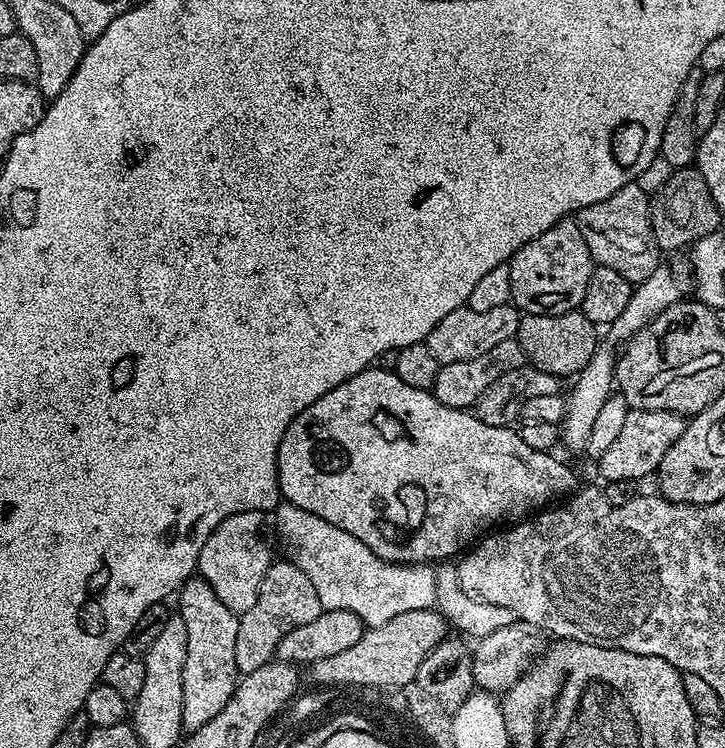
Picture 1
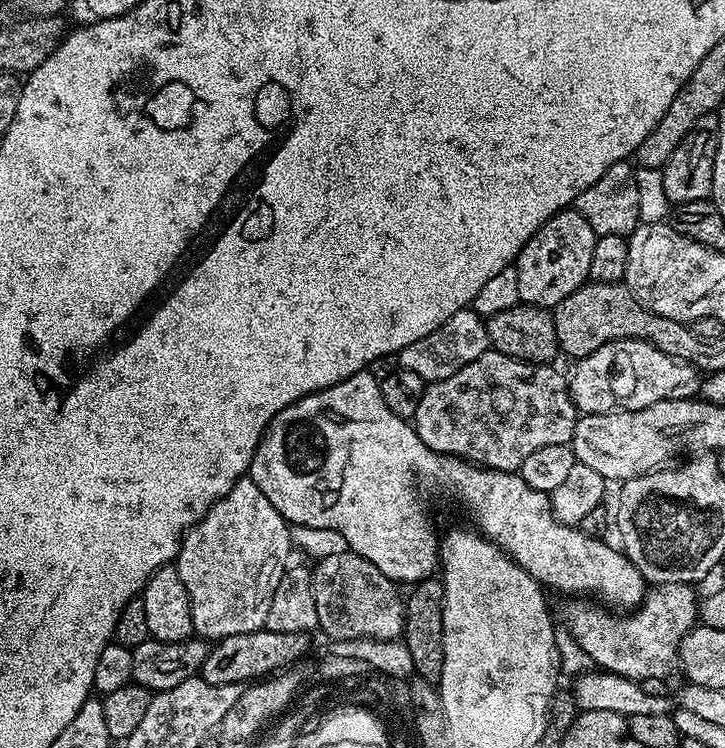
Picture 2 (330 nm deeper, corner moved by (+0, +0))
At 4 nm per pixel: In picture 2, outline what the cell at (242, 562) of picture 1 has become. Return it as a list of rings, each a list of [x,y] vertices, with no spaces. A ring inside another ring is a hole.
[[[251,478],[238,481],[198,523],[185,531],[180,553],[174,561],[178,574],[182,574],[186,594],[190,594],[193,633],[205,641],[215,642],[234,634],[261,631],[266,613],[270,611],[270,602],[274,599],[274,589],[278,582],[282,582],[282,574],[289,563],[288,555],[293,555],[293,552],[292,529],[288,521],[274,510],[274,505]]]

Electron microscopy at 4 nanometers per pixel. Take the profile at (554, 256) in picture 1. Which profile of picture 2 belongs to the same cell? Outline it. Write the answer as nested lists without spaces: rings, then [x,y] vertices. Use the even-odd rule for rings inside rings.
[[[575,210],[556,212],[532,235],[530,242],[516,256],[514,267],[518,274],[518,294],[525,304],[536,304],[539,308],[555,309],[574,290],[588,280],[590,258],[594,254],[597,234]]]

